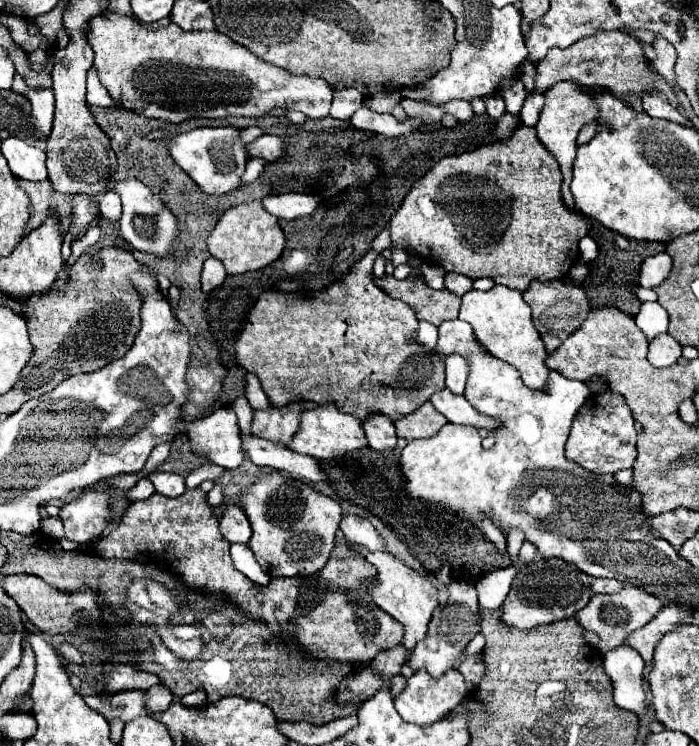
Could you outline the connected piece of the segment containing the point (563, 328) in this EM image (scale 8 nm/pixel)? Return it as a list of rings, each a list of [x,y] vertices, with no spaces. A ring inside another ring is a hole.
[[[535,280],[523,292],[523,298],[533,308],[533,324],[539,330],[547,352],[553,352],[557,346],[561,346],[561,342],[583,324],[583,320],[589,312],[589,300],[587,300],[583,288],[579,288],[575,284],[565,284],[563,280],[553,280],[553,282]]]

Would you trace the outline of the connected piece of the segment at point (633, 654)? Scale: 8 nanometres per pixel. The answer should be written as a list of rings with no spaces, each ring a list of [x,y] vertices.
[[[627,644],[603,654],[603,668],[613,682],[615,704],[639,716],[647,706],[643,694],[643,666],[645,662],[639,652]]]

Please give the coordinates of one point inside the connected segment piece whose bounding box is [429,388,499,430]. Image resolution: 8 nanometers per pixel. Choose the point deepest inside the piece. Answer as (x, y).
(456, 409)

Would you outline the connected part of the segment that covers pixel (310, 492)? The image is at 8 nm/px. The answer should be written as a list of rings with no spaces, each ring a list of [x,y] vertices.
[[[269,472],[243,490],[241,508],[253,530],[249,548],[269,576],[307,576],[327,564],[341,520],[341,506],[331,496],[295,478]]]

